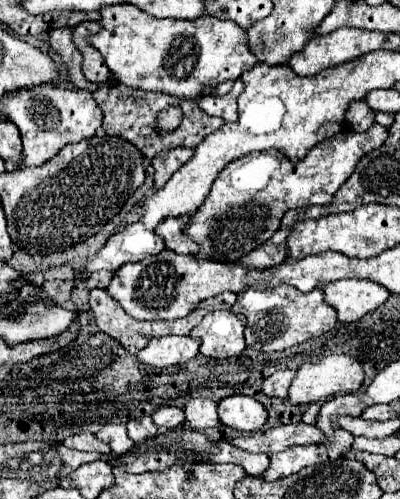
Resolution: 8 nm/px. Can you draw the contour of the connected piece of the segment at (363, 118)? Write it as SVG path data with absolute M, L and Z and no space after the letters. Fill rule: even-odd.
M353 100L345 112L345 122L355 130L355 132L365 132L375 120L373 120L373 110L365 104L365 100Z

